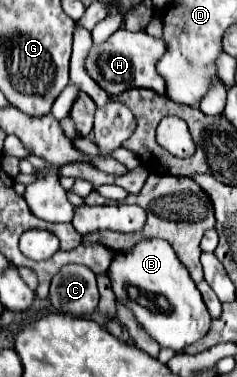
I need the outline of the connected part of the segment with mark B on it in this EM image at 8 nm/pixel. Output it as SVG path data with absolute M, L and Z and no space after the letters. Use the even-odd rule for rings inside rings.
M160 239L140 241L130 253L118 253L112 259L108 275L112 279L116 297L134 311L138 323L154 341L158 341L160 347L168 347L180 353L210 331L212 319L202 301L202 295L186 269L182 269L182 263L178 261L174 249L170 249L170 243ZM128 287L136 287L140 291L136 301L128 297Z

